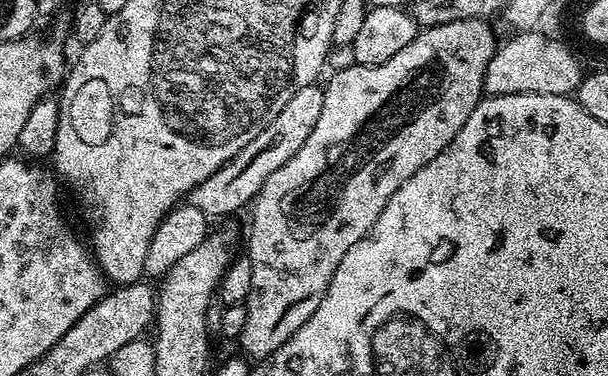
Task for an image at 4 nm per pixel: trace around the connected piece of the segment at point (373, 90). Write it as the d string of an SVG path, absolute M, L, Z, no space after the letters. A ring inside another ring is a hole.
M473 18L472 20L452 20L451 24L427 26L416 36L416 40L412 40L412 44L408 44L408 48L396 52L396 56L392 56L392 60L384 60L384 64L376 64L375 66L347 64L343 70L338 70L331 76L330 83L325 83L324 108L321 110L319 118L316 119L316 128L312 128L308 140L304 140L304 145L300 147L300 152L296 152L296 156L292 156L292 160L288 160L288 164L276 168L276 172L272 172L272 176L268 176L268 180L264 180L260 192L252 203L254 219L250 222L250 251L248 251L248 257L252 264L252 288L245 301L248 308L248 321L244 323L244 332L240 339L243 355L254 360L268 358L276 352L279 344L286 342L294 335L296 328L300 328L304 324L304 320L308 320L312 316L312 312L316 312L322 299L322 293L328 288L336 268L340 268L340 260L344 260L344 252L348 252L348 248L352 248L352 244L356 244L356 240L365 238L366 233L372 228L372 224L376 224L380 212L384 212L384 204L388 204L388 200L392 200L396 188L400 188L400 184L404 184L404 180L408 180L408 176L420 172L420 168L424 168L424 164L428 164L428 160L436 160L436 156L440 156L440 152L444 152L444 148L448 148L448 144L452 144L456 132L460 132L460 128L464 128L464 120L468 120L468 116L472 116L472 112L484 97L483 82L486 68L488 68L489 61L492 60L498 47L498 39L496 40L490 25L492 24L485 18Z

